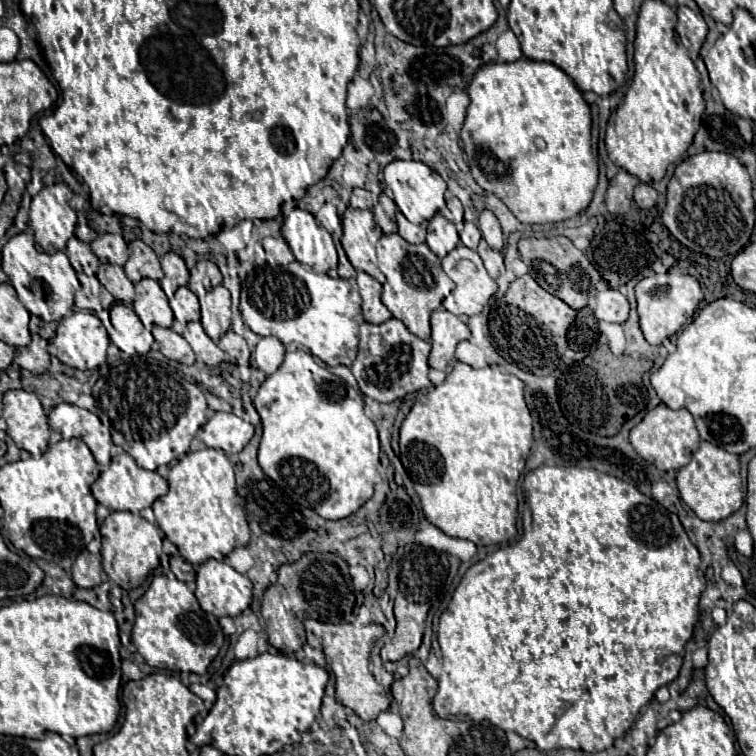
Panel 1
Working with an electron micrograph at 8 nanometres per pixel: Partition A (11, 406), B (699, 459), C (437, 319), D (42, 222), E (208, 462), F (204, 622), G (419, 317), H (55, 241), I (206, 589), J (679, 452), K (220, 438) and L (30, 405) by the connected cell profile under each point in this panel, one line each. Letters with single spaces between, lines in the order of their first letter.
A L
B
C
D H
E
F
G
I
J
K

